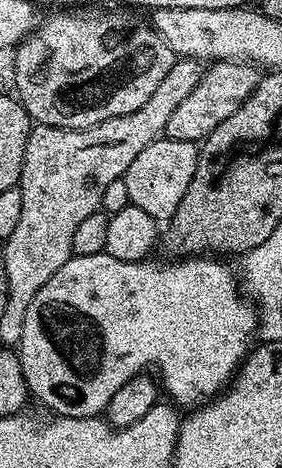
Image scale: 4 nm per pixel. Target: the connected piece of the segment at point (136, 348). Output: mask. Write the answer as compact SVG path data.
M105 251L95 255L74 255L67 263L60 265L60 269L56 269L56 273L52 273L52 277L44 285L44 289L40 289L40 293L36 293L36 297L32 297L32 305L28 305L28 313L24 317L24 333L16 345L16 354L22 366L27 392L33 398L35 395L50 410L47 412L53 413L55 416L72 417L73 419L98 417L105 412L108 401L112 401L113 395L124 386L124 381L143 374L147 369L150 369L153 363L155 367L153 370L160 380L161 390L165 394L167 391L175 399L173 402L179 408L182 406L186 407L185 409L193 409L225 391L228 384L237 375L242 360L246 358L255 342L260 319L255 308L244 298L239 280L236 275L236 280L234 280L229 265L221 263L218 259L221 258L187 257L177 261L166 261L170 263L150 263L151 261L129 263L128 261L120 261L116 257L106 254Z

